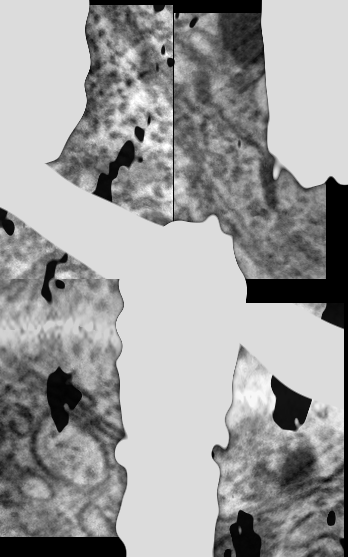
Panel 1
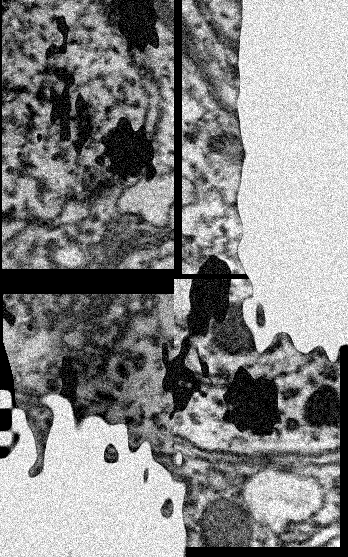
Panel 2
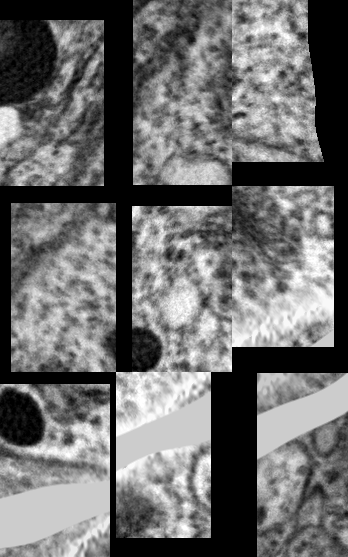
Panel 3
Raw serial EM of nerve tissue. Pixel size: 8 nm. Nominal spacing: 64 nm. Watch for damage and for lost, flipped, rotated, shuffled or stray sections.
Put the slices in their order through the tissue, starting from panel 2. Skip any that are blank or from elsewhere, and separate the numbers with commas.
2, 3, 1

